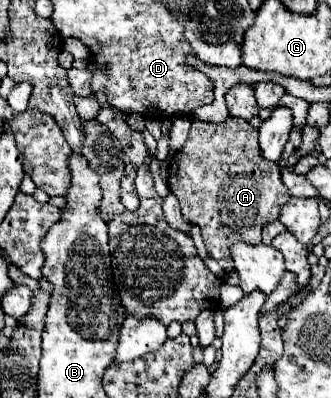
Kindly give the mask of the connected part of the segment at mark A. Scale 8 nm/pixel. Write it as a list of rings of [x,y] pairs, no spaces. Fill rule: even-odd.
[[[228,116],[226,122],[222,124],[200,122],[200,120],[192,124],[186,144],[174,154],[174,160],[170,162],[168,186],[172,194],[180,200],[182,218],[188,224],[196,224],[200,228],[208,254],[214,260],[218,260],[224,272],[230,272],[234,268],[232,256],[228,254],[228,246],[232,246],[232,242],[260,244],[260,230],[272,218],[278,218],[280,208],[290,200],[290,194],[280,180],[280,166],[276,162],[268,162],[266,158],[260,158],[258,130],[252,128],[246,120],[232,118],[232,116]]]

